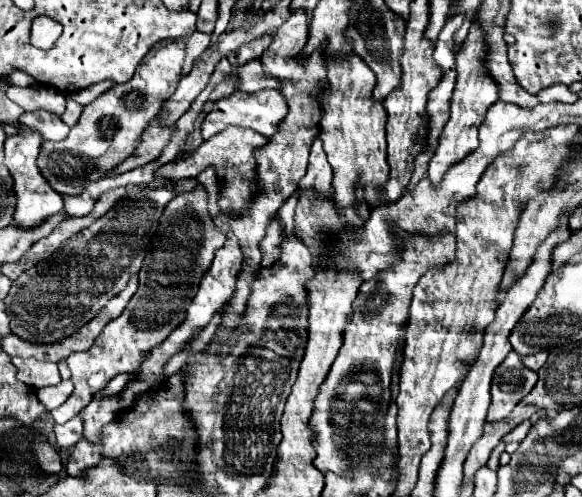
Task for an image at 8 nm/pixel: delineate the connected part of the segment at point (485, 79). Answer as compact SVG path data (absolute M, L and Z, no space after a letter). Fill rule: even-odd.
M473 20L467 40L457 54L457 84L455 84L453 98L451 98L451 116L449 116L447 126L443 128L443 134L439 136L437 150L429 162L429 178L433 184L441 182L443 174L447 172L451 164L463 160L467 154L471 154L479 146L477 128L481 126L489 106L493 106L499 100L499 86L495 86L487 70L483 70L485 56L487 56L487 42L483 38L483 28L479 26L479 22Z

